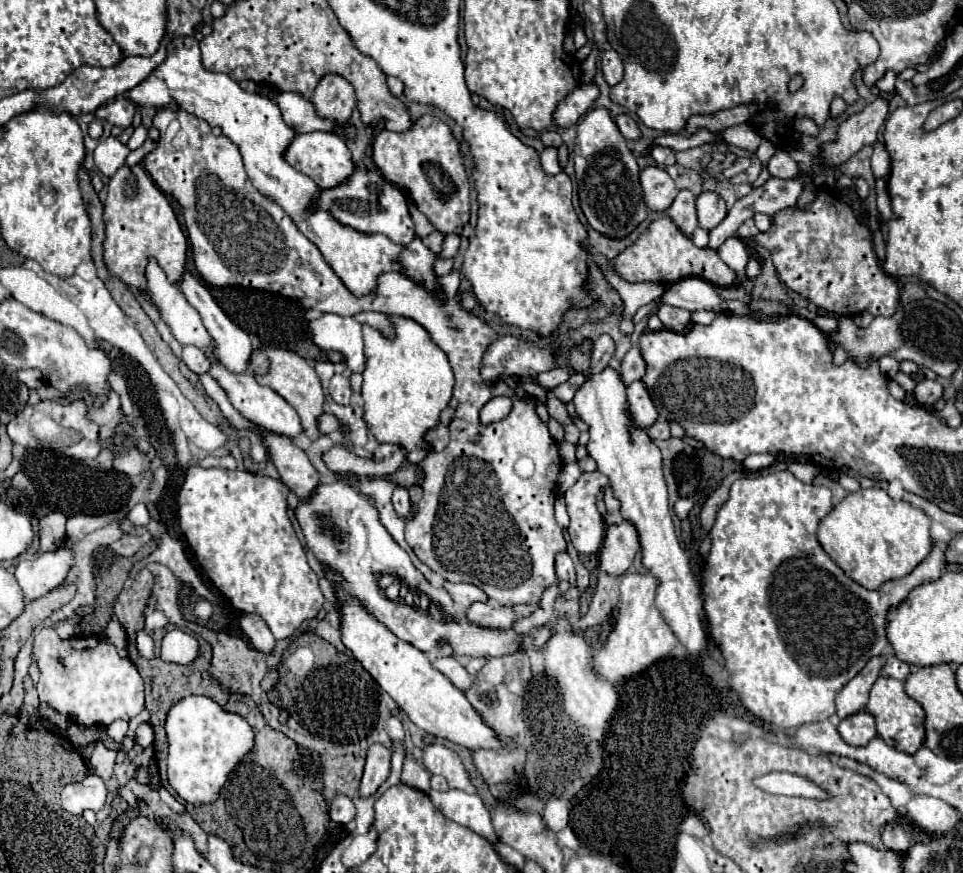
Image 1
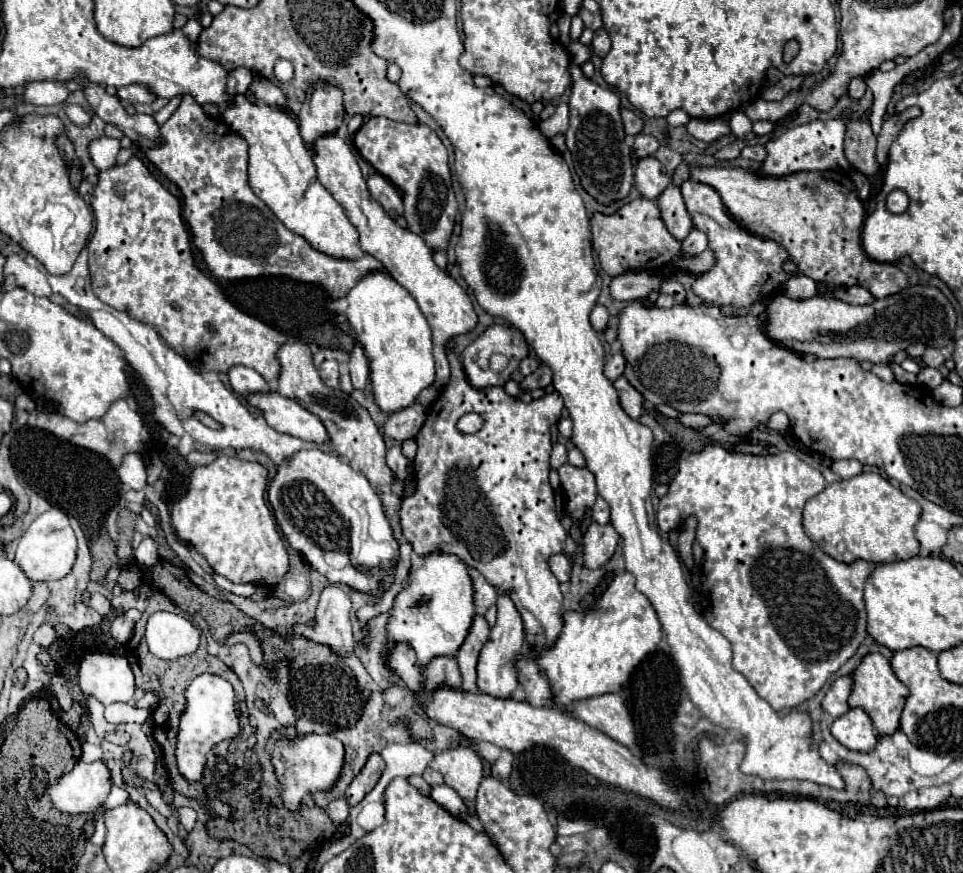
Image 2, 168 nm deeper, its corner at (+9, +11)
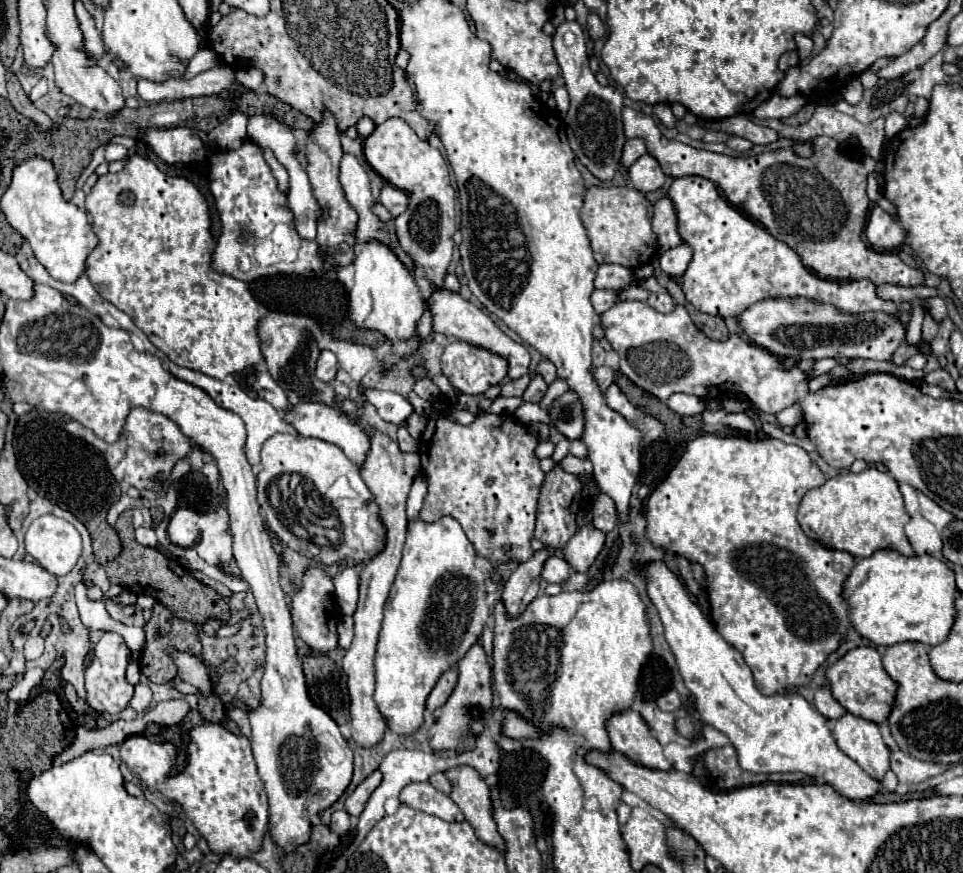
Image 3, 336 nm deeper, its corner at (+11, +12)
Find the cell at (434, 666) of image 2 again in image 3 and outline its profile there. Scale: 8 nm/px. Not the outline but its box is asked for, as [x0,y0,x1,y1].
[426,669,458,711]

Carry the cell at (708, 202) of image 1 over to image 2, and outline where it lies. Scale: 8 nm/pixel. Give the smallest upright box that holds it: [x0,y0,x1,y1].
[682,180,790,306]

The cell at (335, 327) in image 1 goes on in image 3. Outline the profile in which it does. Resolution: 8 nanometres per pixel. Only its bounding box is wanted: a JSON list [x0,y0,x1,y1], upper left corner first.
[366,389,414,425]

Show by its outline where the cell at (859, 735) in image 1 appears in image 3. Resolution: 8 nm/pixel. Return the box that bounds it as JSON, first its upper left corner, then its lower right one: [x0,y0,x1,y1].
[834,713,890,779]

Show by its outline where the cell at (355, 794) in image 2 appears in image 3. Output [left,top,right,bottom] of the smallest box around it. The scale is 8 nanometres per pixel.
[346,771,382,817]

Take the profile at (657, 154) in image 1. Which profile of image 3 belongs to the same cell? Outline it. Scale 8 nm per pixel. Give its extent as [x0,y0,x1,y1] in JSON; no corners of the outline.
[620,139,646,167]

